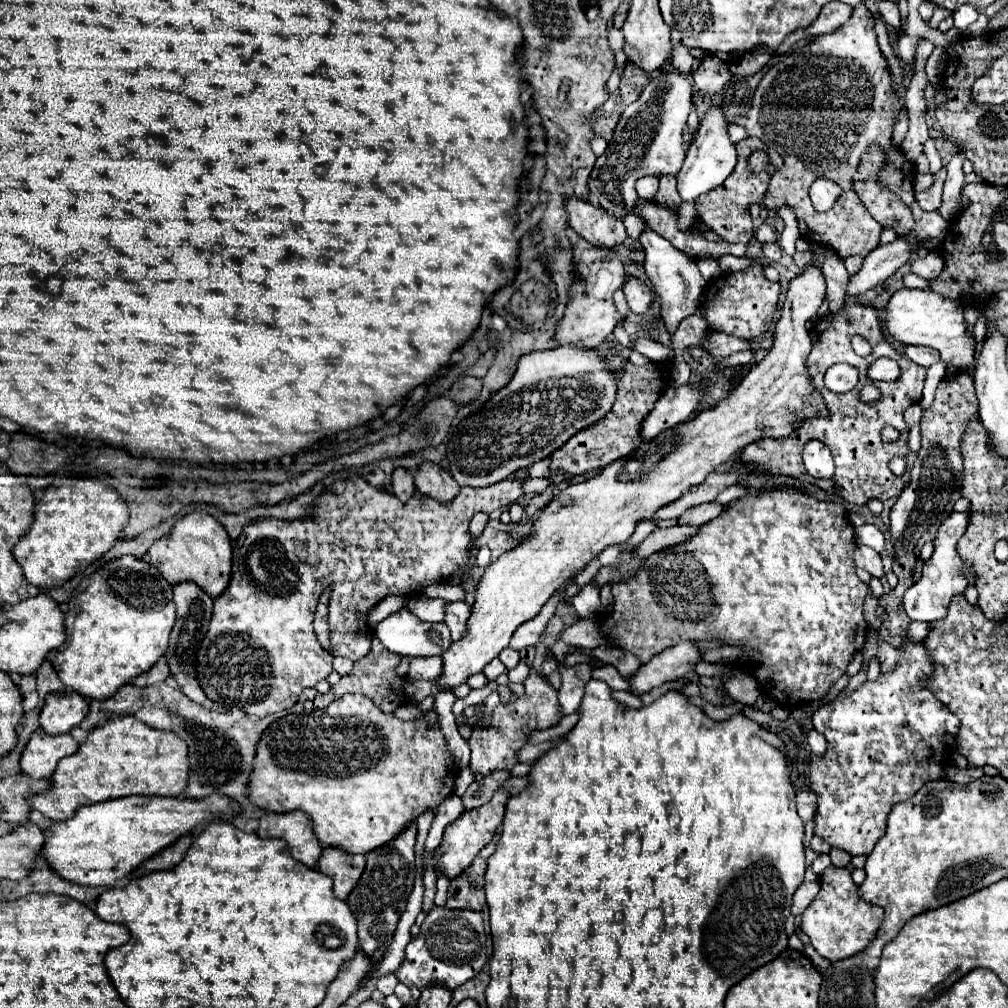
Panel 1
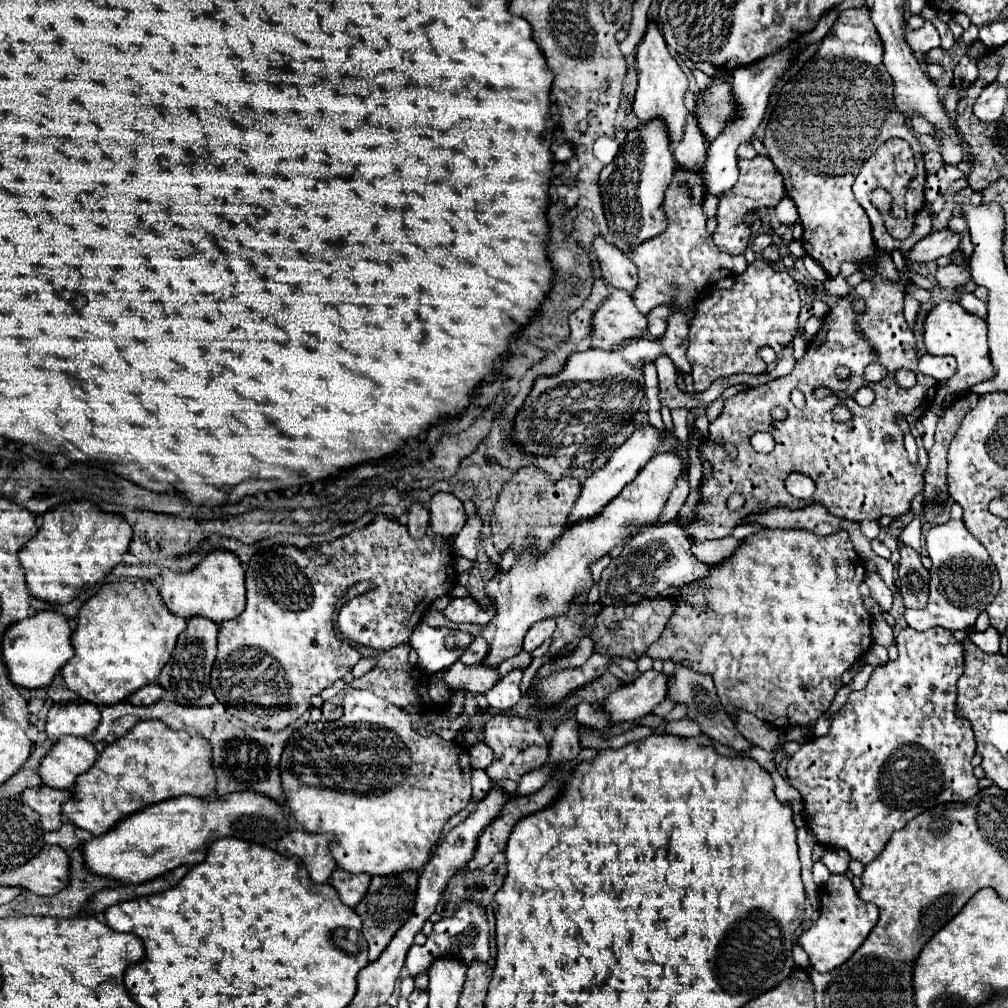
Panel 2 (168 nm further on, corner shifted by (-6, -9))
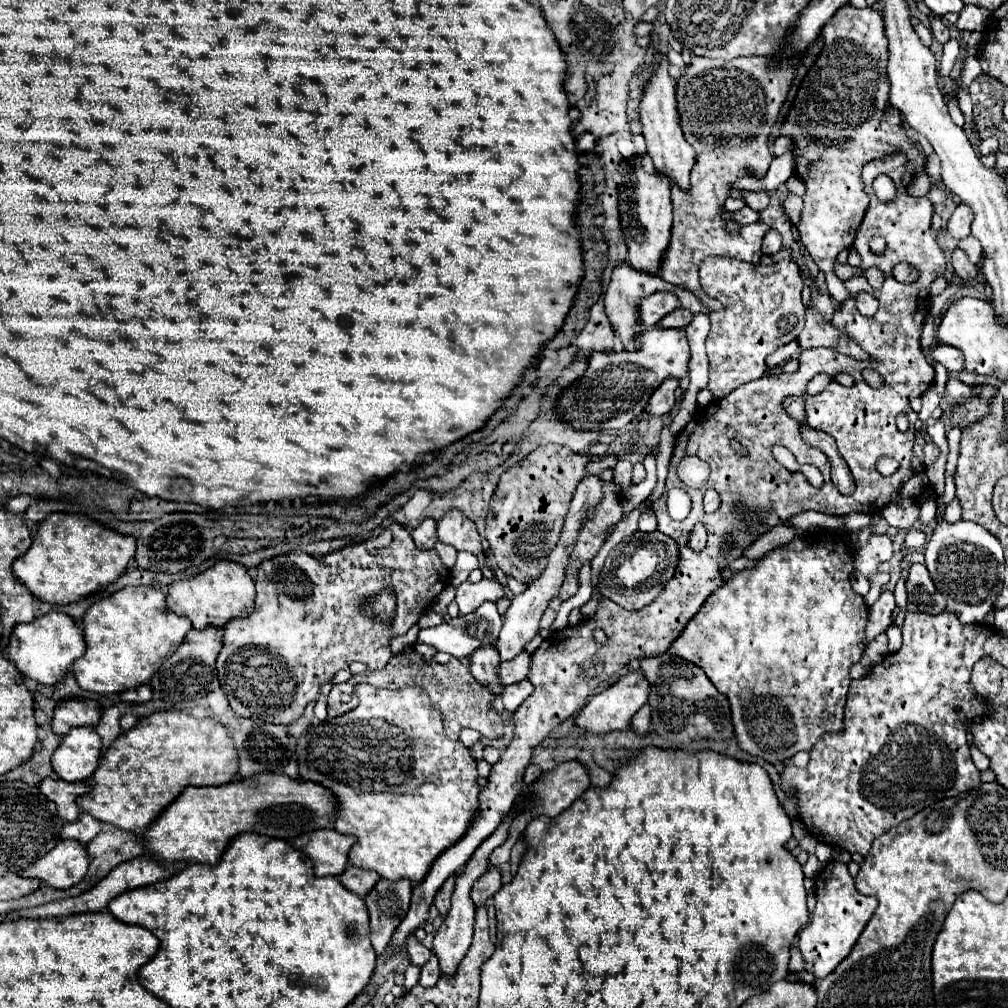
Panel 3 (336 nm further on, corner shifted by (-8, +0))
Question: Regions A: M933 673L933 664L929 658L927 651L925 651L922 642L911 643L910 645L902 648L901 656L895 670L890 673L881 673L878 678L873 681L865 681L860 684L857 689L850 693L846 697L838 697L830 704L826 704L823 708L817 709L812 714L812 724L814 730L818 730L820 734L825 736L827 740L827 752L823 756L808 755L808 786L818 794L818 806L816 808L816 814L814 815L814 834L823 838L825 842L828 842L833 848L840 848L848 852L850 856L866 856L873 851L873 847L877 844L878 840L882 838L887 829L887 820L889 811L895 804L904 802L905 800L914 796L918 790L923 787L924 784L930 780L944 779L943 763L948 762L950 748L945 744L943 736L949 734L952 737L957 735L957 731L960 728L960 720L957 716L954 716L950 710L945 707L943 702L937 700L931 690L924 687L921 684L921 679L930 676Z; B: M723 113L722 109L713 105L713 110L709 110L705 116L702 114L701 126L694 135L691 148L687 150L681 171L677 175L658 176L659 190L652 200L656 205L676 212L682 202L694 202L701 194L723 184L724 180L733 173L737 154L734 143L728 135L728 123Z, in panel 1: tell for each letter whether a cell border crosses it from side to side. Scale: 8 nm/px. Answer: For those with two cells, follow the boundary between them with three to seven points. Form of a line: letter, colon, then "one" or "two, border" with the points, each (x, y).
A: one
B: two, border (676, 175), (675, 186), (682, 201)

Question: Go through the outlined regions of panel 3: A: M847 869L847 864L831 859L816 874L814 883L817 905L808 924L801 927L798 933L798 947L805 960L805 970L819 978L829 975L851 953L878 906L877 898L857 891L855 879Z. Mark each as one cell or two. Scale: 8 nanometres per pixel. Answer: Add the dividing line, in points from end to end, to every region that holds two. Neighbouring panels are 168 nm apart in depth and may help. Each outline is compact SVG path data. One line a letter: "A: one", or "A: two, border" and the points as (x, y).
A: one

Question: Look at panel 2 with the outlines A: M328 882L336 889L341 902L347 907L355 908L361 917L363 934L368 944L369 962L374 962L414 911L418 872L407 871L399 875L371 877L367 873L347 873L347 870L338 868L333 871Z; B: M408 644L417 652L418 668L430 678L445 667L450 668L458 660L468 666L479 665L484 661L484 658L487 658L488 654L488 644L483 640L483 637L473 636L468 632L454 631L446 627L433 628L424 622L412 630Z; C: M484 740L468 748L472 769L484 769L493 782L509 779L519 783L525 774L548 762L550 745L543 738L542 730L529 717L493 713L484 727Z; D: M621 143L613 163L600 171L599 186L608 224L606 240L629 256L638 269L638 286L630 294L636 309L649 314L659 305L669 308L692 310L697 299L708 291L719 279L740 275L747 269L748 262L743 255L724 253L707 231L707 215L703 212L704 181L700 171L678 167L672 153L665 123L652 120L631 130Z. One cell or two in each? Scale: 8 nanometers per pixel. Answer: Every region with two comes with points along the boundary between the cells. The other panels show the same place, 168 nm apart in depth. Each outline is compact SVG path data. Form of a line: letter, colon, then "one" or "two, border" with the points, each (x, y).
A: two, border (372, 877), (368, 888), (355, 907)
B: two, border (474, 636), (459, 655), (459, 659)
C: two, border (484, 741), (493, 754), (492, 760), (486, 769)
D: two, border (677, 165), (664, 192), (661, 206), (667, 220), (664, 231), (641, 242), (629, 256)

